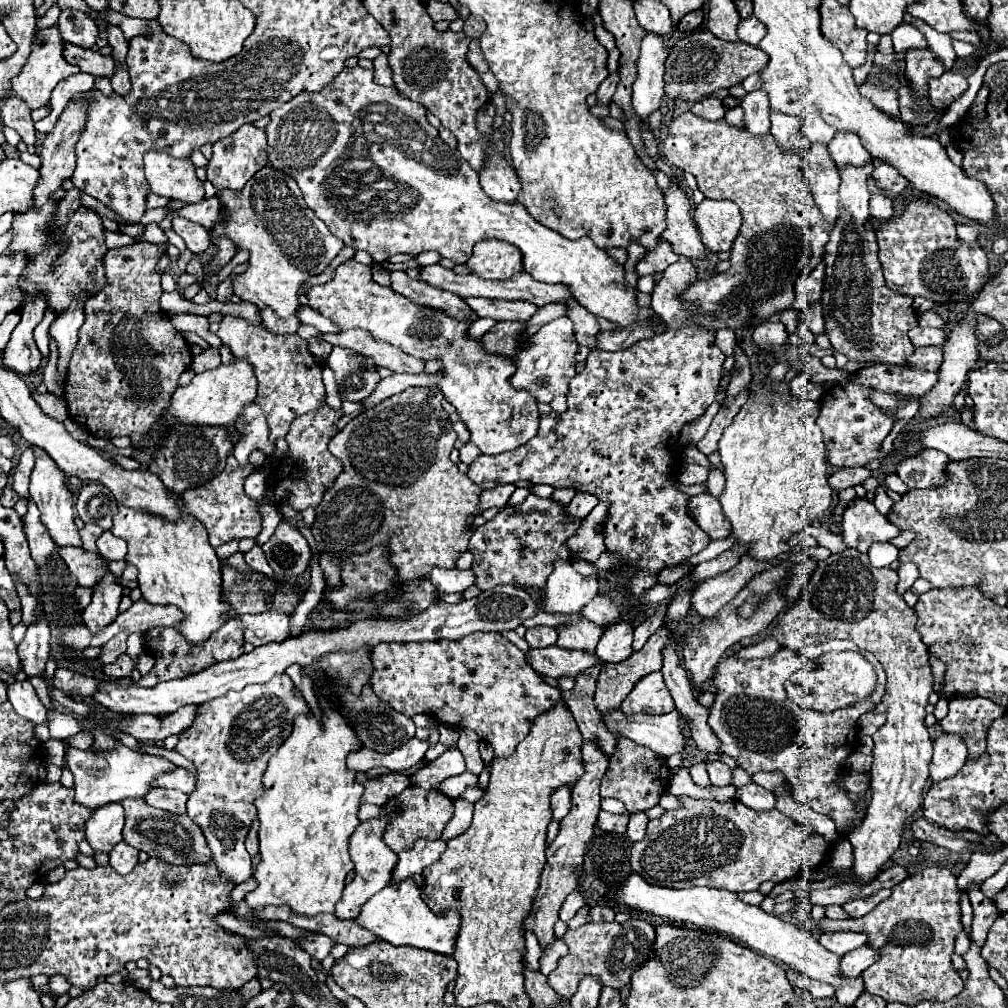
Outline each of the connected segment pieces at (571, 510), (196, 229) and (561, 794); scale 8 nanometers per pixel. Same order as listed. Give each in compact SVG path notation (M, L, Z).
M576 494L574 498L572 498L572 502L566 506L566 516L570 516L570 520L584 520L586 518L586 514L594 508L598 504L598 500L596 500L596 496L592 496L592 494Z
M174 216L172 218L172 230L178 236L182 236L182 240L186 242L186 248L192 254L202 254L210 246L210 234L208 234L208 230L202 228L200 224L194 224L194 222L186 220L186 218Z
M562 786L550 798L552 800L552 814L554 814L556 822L560 822L572 808L572 804L570 804L570 790L572 790L570 786Z

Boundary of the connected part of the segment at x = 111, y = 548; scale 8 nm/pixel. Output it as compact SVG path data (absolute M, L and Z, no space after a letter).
M104 532L98 538L98 552L110 562L110 560L124 560L126 556L126 542L122 538L116 538L112 532Z

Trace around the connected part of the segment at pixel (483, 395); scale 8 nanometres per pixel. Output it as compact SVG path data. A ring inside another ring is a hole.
M348 260L340 264L334 278L328 284L312 286L308 290L310 306L322 316L330 318L342 330L364 328L376 340L388 340L388 344L416 356L424 362L442 362L440 390L446 400L458 410L460 420L470 430L470 440L484 454L500 454L526 444L538 432L538 402L524 390L514 390L510 376L514 374L514 360L484 352L482 340L474 340L468 334L470 324L450 320L444 312L418 306L404 296L384 288L372 280L370 266Z

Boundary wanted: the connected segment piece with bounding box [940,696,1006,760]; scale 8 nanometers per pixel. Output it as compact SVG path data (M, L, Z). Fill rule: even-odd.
M954 696L948 700L950 710L940 726L944 732L958 732L964 736L968 746L968 758L978 758L986 750L986 728L990 728L990 720L1002 716L1006 708L994 704L988 698L964 698Z

